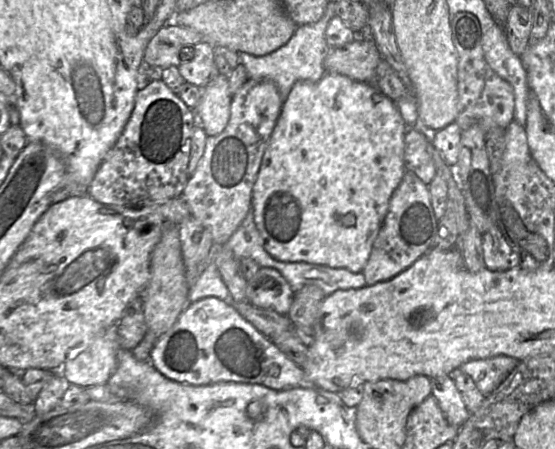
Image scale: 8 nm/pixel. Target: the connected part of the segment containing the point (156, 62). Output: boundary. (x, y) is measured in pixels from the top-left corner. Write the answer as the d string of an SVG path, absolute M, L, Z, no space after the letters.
M167 24L161 27L148 43L143 64L153 68L178 67L180 51L185 46L194 46L204 40L202 34L188 27Z

